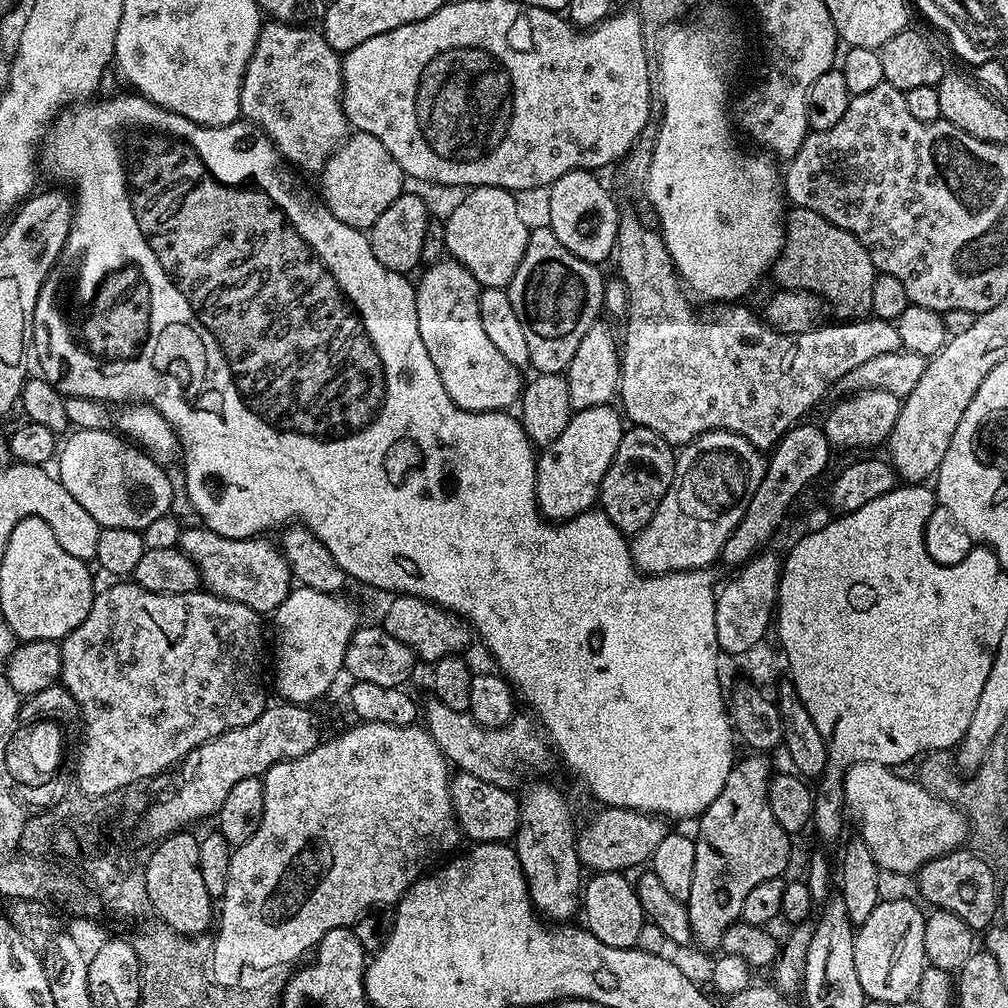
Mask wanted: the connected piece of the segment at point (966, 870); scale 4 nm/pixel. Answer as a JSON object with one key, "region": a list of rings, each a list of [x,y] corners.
{"region":[[[955,850],[936,857],[926,862],[916,872],[914,879],[919,899],[925,905],[932,904],[928,906],[933,909],[950,910],[950,914],[958,914],[958,918],[962,918],[962,922],[966,922],[974,930],[993,927],[998,916],[998,876],[975,852]]]}

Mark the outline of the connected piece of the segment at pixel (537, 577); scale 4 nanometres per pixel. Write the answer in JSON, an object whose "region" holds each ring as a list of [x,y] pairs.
{"region":[[[131,95],[112,96],[109,100],[89,98],[64,108],[52,120],[50,131],[43,137],[42,147],[38,152],[39,167],[41,169],[44,167],[46,175],[53,176],[56,180],[65,180],[66,183],[76,187],[70,232],[60,252],[60,259],[56,261],[55,268],[49,272],[46,282],[40,288],[34,310],[31,343],[34,345],[34,356],[40,359],[41,369],[39,368],[39,371],[44,379],[51,382],[65,398],[81,396],[105,402],[124,400],[120,402],[139,402],[156,408],[158,414],[162,414],[162,418],[166,418],[166,422],[170,422],[170,426],[176,431],[182,456],[184,452],[184,488],[188,491],[188,500],[192,503],[193,510],[200,515],[199,523],[205,528],[214,530],[214,534],[226,538],[256,538],[261,534],[268,534],[271,528],[280,530],[293,522],[299,522],[320,539],[326,546],[326,550],[330,550],[330,554],[334,554],[334,562],[338,562],[345,577],[352,579],[353,576],[354,579],[361,580],[362,583],[369,584],[372,588],[381,588],[382,591],[388,592],[387,594],[420,596],[423,600],[431,600],[440,608],[456,613],[457,616],[463,616],[472,625],[472,631],[478,640],[488,647],[489,654],[496,659],[497,666],[495,667],[512,685],[515,695],[523,703],[525,700],[533,708],[531,711],[535,719],[542,725],[555,755],[559,759],[560,756],[564,759],[565,766],[601,800],[599,802],[601,805],[651,812],[652,815],[667,818],[669,821],[688,820],[691,816],[692,819],[698,818],[707,810],[710,802],[714,802],[714,798],[722,794],[722,786],[726,786],[726,778],[730,778],[730,770],[734,763],[734,755],[732,756],[734,729],[729,709],[726,707],[726,692],[720,689],[722,653],[718,646],[714,626],[718,583],[716,584],[716,576],[712,573],[713,569],[706,567],[689,572],[667,572],[661,576],[650,576],[641,572],[632,561],[632,549],[625,533],[620,532],[618,526],[614,526],[614,522],[610,522],[610,518],[603,510],[589,510],[557,524],[545,520],[536,506],[537,453],[534,451],[532,441],[528,439],[519,419],[511,411],[471,412],[462,410],[452,401],[450,394],[446,394],[446,386],[442,386],[442,378],[438,378],[438,370],[434,370],[434,362],[430,362],[430,354],[426,354],[422,334],[418,334],[418,310],[416,309],[416,289],[413,281],[408,281],[411,279],[407,275],[386,270],[386,266],[382,266],[382,262],[374,258],[374,250],[370,246],[367,235],[361,229],[346,226],[346,222],[338,222],[338,218],[334,218],[334,214],[324,205],[323,199],[313,189],[312,193],[310,189],[304,188],[303,182],[295,176],[297,173],[287,163],[282,162],[281,154],[274,146],[274,142],[258,125],[250,124],[241,118],[234,124],[207,128],[206,125],[194,122],[190,118],[182,118],[182,114],[174,114],[158,106],[153,100],[148,100],[142,95]]]}

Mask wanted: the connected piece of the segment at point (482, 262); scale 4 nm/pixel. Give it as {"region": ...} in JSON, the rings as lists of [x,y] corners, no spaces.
{"region":[[[474,188],[443,221],[445,249],[470,270],[481,288],[507,288],[514,278],[514,270],[518,270],[518,262],[522,262],[522,254],[526,254],[530,224],[524,221],[516,200],[519,199],[507,188]]]}

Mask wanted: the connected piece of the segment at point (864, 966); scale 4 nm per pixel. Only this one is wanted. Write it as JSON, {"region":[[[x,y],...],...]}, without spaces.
{"region":[[[915,899],[881,900],[874,906],[870,918],[855,929],[854,967],[858,969],[858,982],[862,982],[869,1001],[904,1004],[915,997],[926,967],[926,946],[922,942],[925,913],[919,907]]]}

